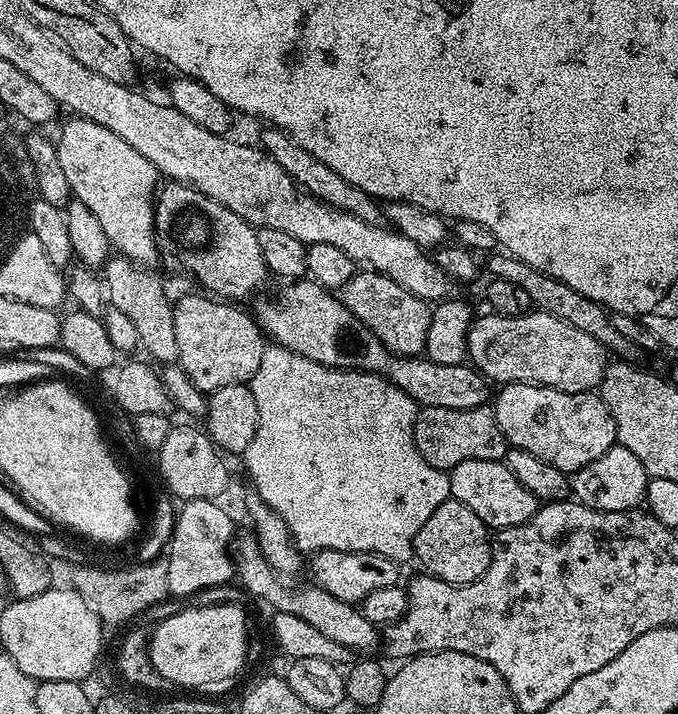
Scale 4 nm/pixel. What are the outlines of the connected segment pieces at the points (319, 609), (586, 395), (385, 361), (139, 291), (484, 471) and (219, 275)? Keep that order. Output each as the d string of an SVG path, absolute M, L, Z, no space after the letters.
M237 535L234 540L234 572L244 583L244 588L252 596L261 596L268 604L273 604L276 612L289 612L314 626L318 634L330 638L330 642L338 642L338 646L346 646L354 654L372 654L377 651L382 640L382 632L375 624L371 624L355 604L342 602L342 598L334 598L326 589L315 582L307 582L301 588L287 588L285 581L266 562L262 550L258 546L255 535Z
M506 384L499 391L494 396L494 411L498 426L502 426L502 434L509 445L542 458L542 462L550 462L550 466L558 466L558 470L569 474L577 472L582 466L594 462L594 458L602 458L602 454L606 454L606 450L610 450L616 443L614 418L604 405L604 399L595 391L563 392L543 388L541 384Z
M307 278L293 280L283 287L273 300L255 301L254 319L273 345L302 354L328 368L346 368L349 371L382 374L395 360L387 372L389 379L410 394L420 408L446 406L446 410L470 410L489 403L489 381L467 363L442 366L427 358L394 359L384 343L344 305L343 299L336 297L335 300L329 289L313 284Z
M119 254L113 255L108 263L103 265L102 279L107 303L122 310L122 314L130 318L134 331L138 334L139 347L145 348L157 365L175 365L178 361L178 337L174 334L173 301L168 300L167 294L164 293L163 282L152 273L152 270Z
M498 460L458 462L458 466L448 472L448 481L451 499L462 502L462 506L470 506L470 510L474 510L474 514L478 514L478 518L482 518L482 522L492 530L522 526L522 522L529 520L538 507L536 496L514 478L507 463Z
M179 182L165 183L165 188L161 187L154 197L154 223L156 225L156 246L161 257L164 256L172 264L177 264L184 272L189 272L198 283L201 284L205 293L211 294L213 297L219 298L225 302L244 302L247 296L255 297L260 287L264 284L264 279L269 279L270 273L266 262L262 258L262 250L258 250L258 238L256 237L256 228L251 224L247 224L238 214L234 214L234 210L226 210L224 204L212 200L209 196L204 196L198 189L192 187L191 184L182 184Z

